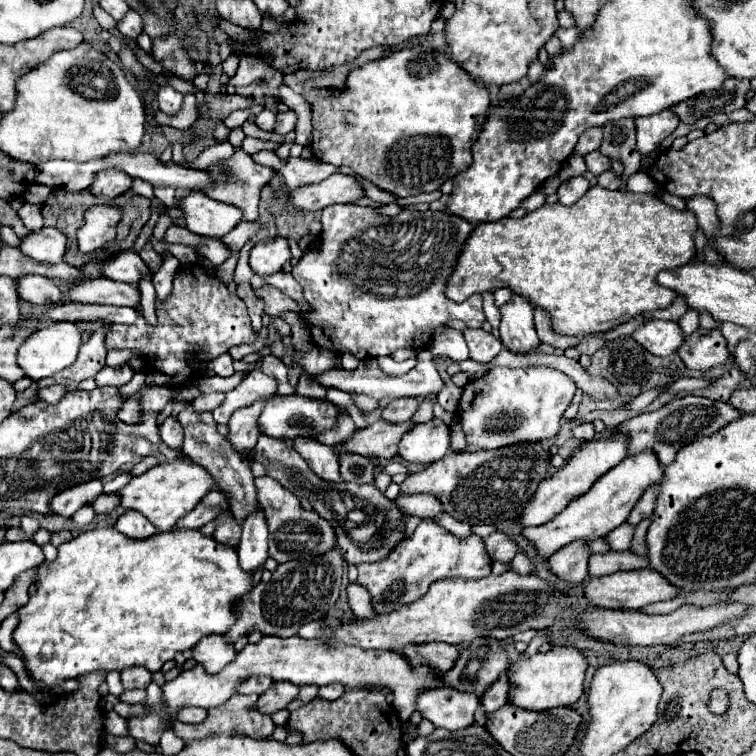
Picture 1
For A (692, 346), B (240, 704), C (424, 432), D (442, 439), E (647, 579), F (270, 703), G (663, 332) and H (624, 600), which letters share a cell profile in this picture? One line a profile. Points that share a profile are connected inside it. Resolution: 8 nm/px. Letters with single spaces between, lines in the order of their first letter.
A
B
C D
E H
F
G

